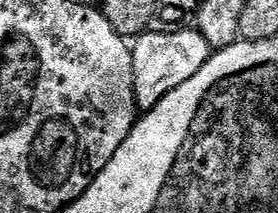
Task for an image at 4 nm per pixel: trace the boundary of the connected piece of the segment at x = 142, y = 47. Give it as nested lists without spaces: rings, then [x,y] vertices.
[[[198,28],[182,29],[176,33],[170,31],[148,31],[142,33],[134,42],[133,75],[135,76],[135,103],[140,110],[146,111],[157,107],[169,91],[181,87],[185,79],[193,79],[202,65],[211,58],[212,47],[205,43]]]

